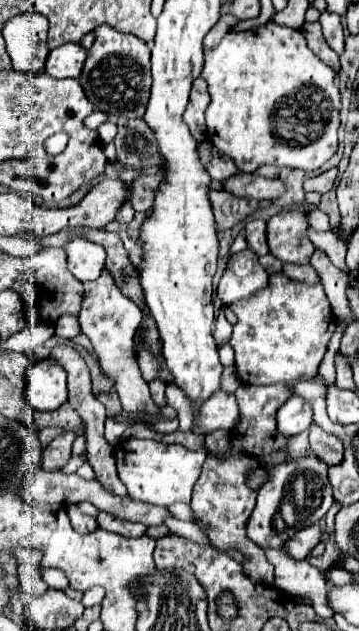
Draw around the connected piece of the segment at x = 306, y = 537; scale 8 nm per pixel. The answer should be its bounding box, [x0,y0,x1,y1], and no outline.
[285,524,321,560]

